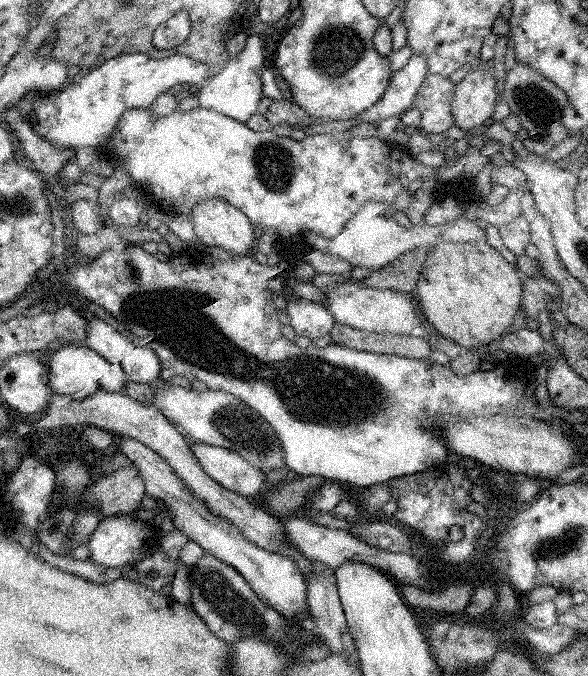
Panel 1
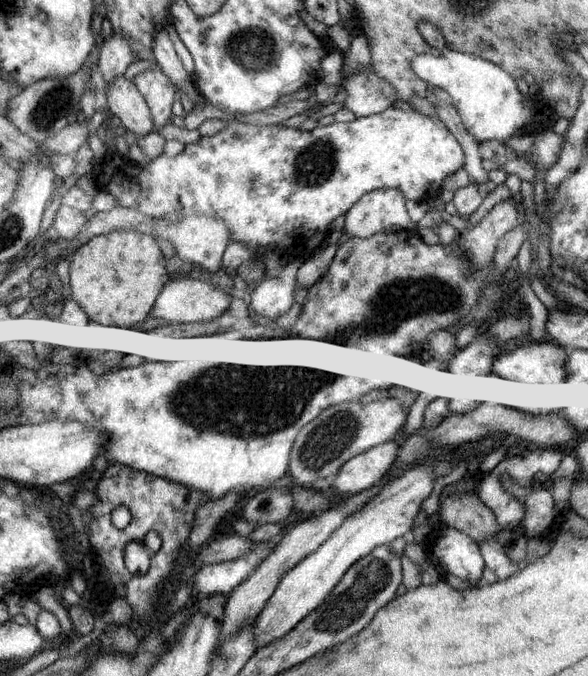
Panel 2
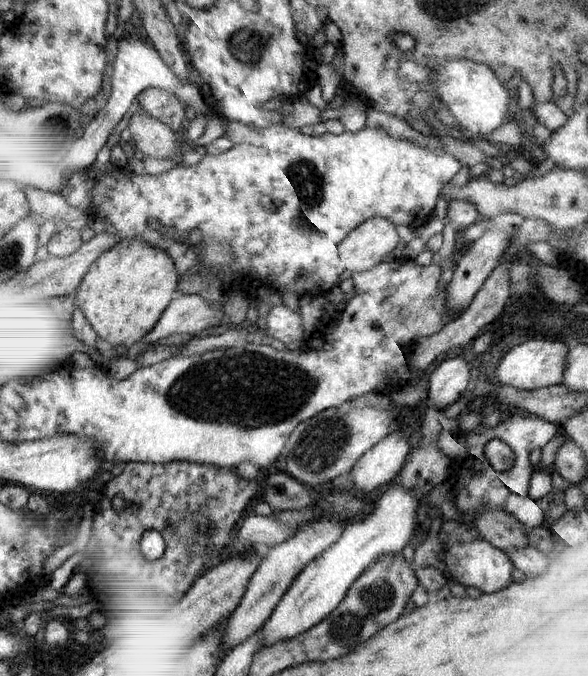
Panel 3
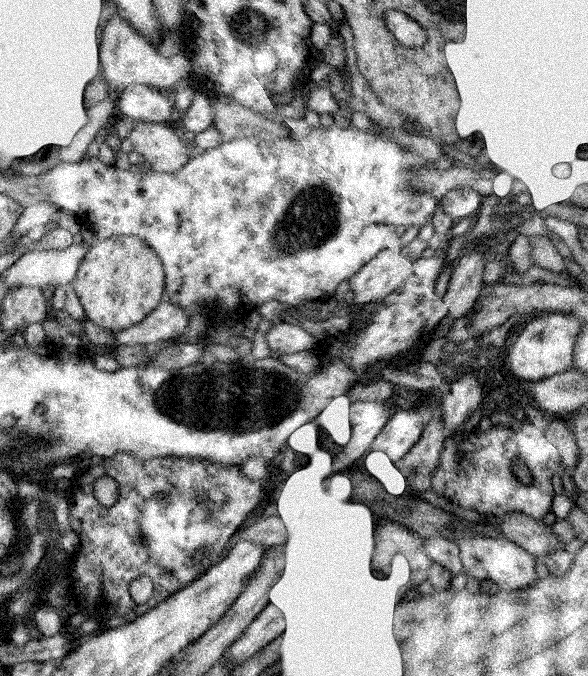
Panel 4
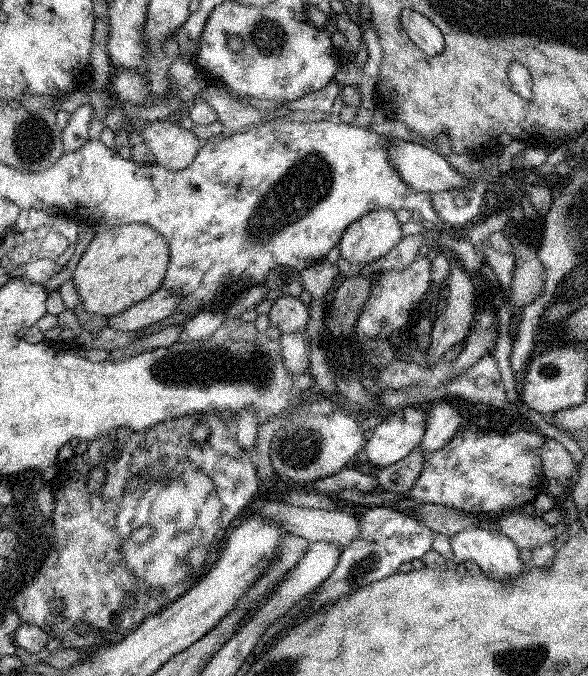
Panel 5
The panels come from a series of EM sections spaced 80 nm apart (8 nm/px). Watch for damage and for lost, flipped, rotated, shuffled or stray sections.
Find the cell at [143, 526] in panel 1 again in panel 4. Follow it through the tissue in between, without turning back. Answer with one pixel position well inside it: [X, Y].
[511, 567]

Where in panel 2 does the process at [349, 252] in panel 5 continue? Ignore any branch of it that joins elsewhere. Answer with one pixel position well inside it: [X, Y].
[384, 208]

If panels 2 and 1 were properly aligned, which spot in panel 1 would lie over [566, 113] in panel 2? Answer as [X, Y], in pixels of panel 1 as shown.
[26, 117]

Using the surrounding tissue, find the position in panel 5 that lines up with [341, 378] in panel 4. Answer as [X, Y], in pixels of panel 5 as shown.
[325, 372]

